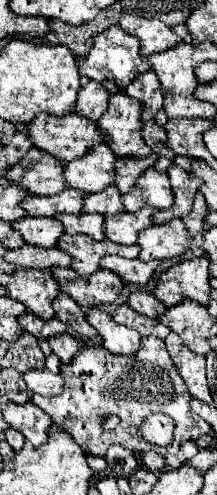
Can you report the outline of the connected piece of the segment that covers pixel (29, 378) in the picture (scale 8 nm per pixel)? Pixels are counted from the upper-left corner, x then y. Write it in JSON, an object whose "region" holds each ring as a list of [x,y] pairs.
{"region":[[[34,369],[30,373],[24,373],[24,381],[32,393],[44,395],[44,397],[54,397],[60,395],[64,389],[64,381],[60,373],[52,373],[48,369]]]}

